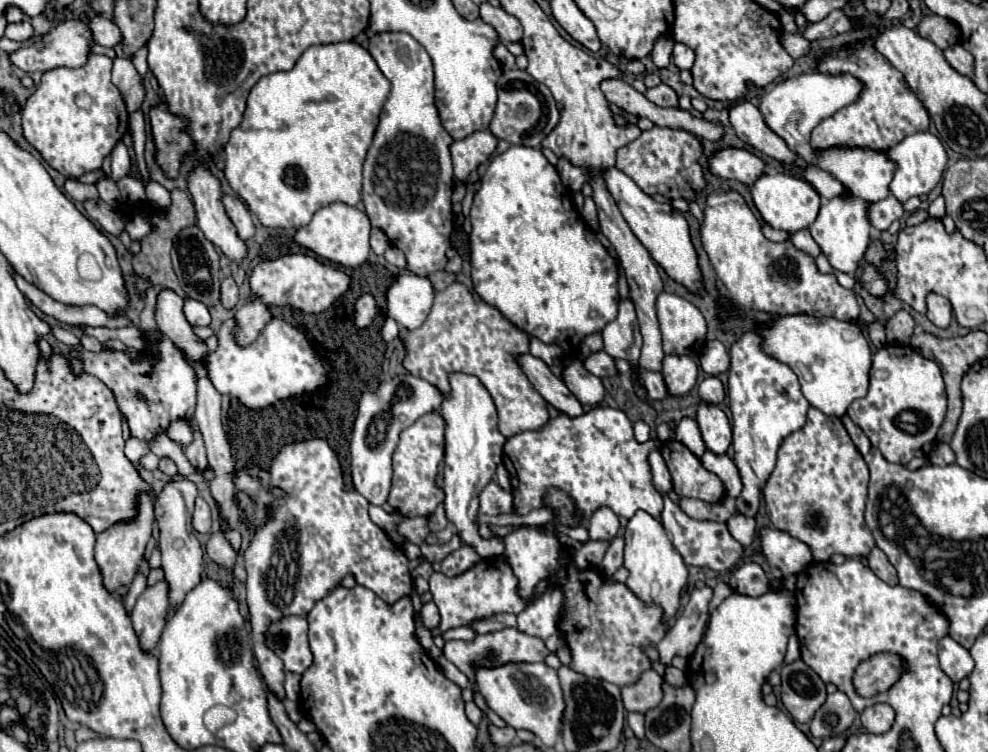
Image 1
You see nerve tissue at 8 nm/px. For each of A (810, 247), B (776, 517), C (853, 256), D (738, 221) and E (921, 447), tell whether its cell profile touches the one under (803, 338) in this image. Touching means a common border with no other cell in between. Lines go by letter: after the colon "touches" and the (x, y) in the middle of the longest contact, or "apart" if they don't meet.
A: apart
B: touches (825, 413)
C: apart
D: touches (815, 316)
E: touches (868, 385)

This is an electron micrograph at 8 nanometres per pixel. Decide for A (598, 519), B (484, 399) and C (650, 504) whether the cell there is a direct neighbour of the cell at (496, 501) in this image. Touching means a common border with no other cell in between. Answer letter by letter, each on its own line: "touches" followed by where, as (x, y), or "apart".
A: apart
B: touches (480, 492)
C: touches (512, 500)

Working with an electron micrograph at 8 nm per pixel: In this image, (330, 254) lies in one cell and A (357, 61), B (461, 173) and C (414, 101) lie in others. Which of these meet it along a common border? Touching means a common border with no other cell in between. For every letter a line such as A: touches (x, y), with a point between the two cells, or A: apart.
A: touches (327, 205)
B: apart
C: touches (367, 216)

